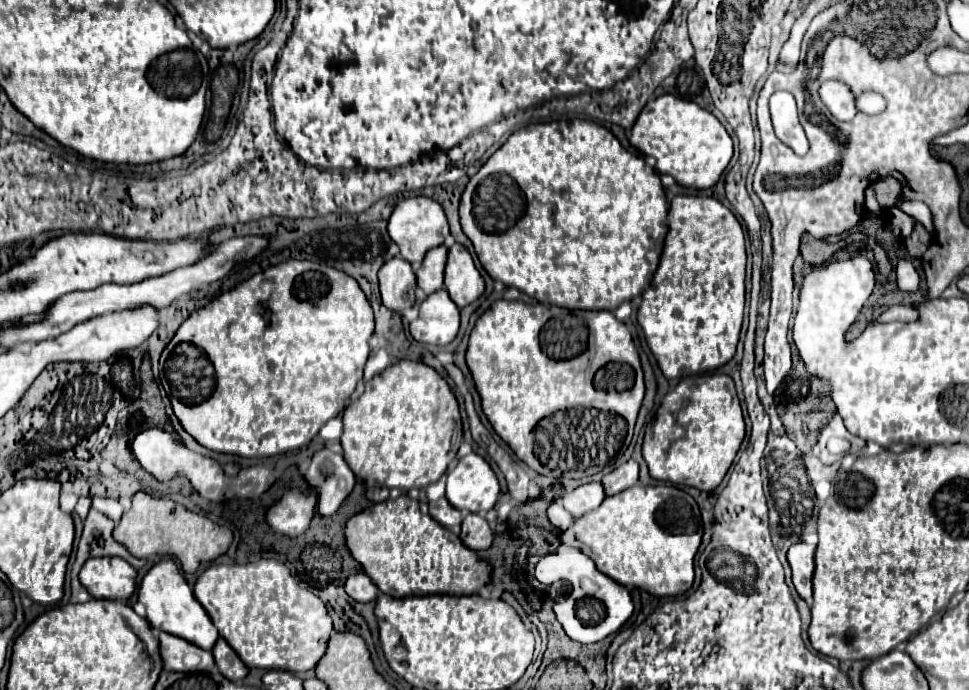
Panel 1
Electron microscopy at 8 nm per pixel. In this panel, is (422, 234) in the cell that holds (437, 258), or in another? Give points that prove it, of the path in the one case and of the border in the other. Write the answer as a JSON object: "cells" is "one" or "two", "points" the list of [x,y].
{"cells":"two","points":[[415,272],[421,267],[425,254],[429,250],[444,243],[449,244]]}

